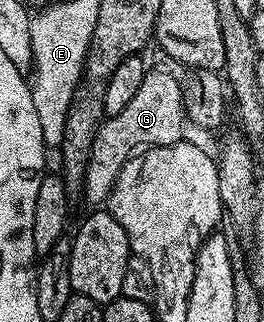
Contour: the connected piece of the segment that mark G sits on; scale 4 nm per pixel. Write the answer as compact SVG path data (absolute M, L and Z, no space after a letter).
M151 68L144 75L144 83L140 83L136 95L124 106L124 111L106 117L101 127L96 131L96 139L88 155L86 180L84 182L84 197L94 204L94 207L107 200L114 181L120 175L124 163L135 153L149 149L155 145L174 145L183 140L183 129L187 124L186 108L182 94L184 85L170 73L162 69Z

